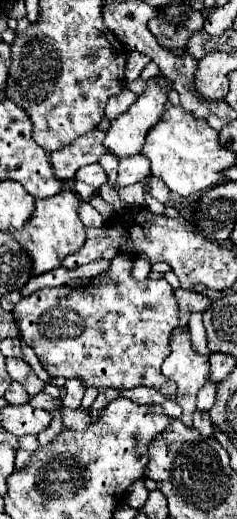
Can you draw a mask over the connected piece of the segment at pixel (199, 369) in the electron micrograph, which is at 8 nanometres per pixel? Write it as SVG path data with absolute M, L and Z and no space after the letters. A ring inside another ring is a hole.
M176 328L170 340L170 356L162 364L162 374L178 384L176 402L182 406L182 422L192 426L192 414L196 410L196 394L208 382L208 358L196 354L190 342L190 330Z

